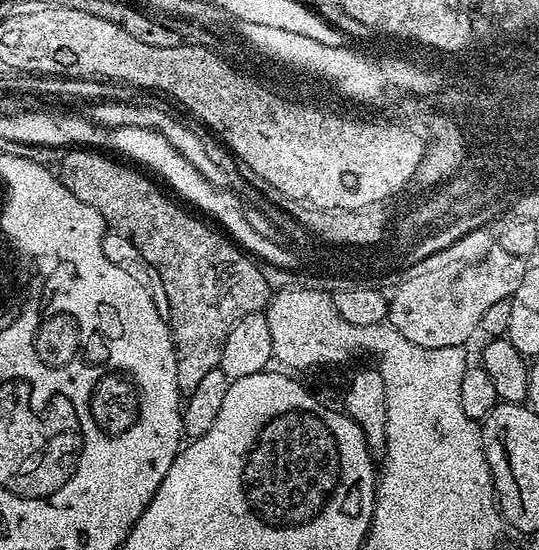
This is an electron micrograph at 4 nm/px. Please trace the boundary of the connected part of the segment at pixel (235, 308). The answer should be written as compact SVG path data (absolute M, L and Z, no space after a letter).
M68 149L60 156L59 167L58 178L66 185L66 189L70 189L70 193L74 193L78 201L93 207L111 230L113 227L114 230L121 231L136 246L137 253L156 270L160 287L164 290L164 299L168 302L166 323L172 328L172 344L176 350L178 389L182 393L193 391L202 381L202 377L210 373L210 369L219 367L226 337L230 337L230 329L234 329L234 325L238 325L242 317L255 311L263 312L267 308L270 288L263 277L261 264L252 255L241 250L223 230L197 217L175 198L167 199L151 183L153 180L147 174L119 158L109 157L96 149Z

